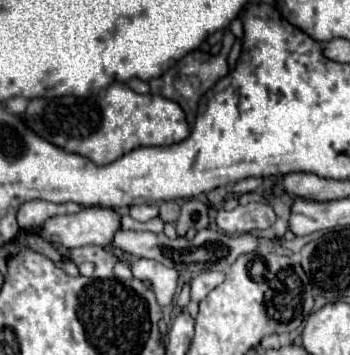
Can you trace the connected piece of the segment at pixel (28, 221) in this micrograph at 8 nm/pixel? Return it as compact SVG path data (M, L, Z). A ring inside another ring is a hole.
M26 201L18 209L18 225L20 225L20 231L34 233L46 223L46 219L54 215L64 215L64 213L78 213L80 209L82 207L78 203L56 205L48 201Z

